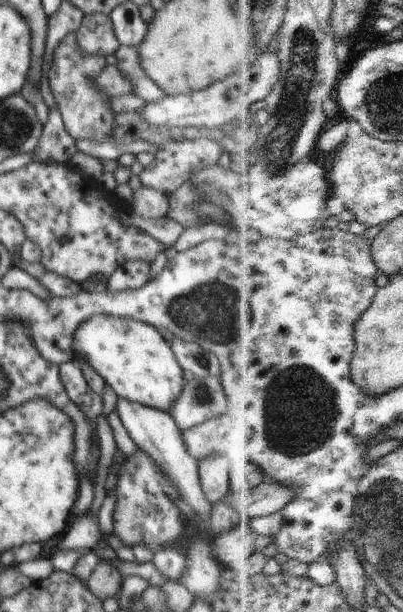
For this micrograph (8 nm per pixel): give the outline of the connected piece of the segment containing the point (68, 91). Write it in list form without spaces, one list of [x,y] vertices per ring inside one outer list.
[[[69,32],[53,51],[52,65],[48,71],[48,83],[59,113],[73,139],[89,139],[97,143],[113,141],[113,117],[111,95],[103,93],[99,77],[107,69],[105,56],[85,55],[77,47],[77,33]]]

